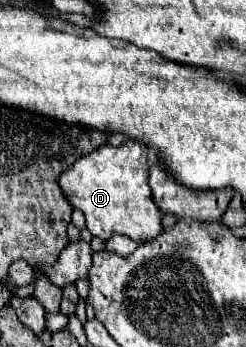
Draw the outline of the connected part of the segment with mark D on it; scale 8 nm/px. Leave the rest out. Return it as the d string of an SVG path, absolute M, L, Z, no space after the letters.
M124 141L122 145L104 145L98 151L82 157L76 161L62 177L60 187L68 201L74 205L74 209L80 209L86 215L86 227L94 237L110 239L114 233L126 235L132 241L148 241L152 237L158 237L162 231L162 211L152 199L152 191L148 187L148 153L150 149L140 141Z

